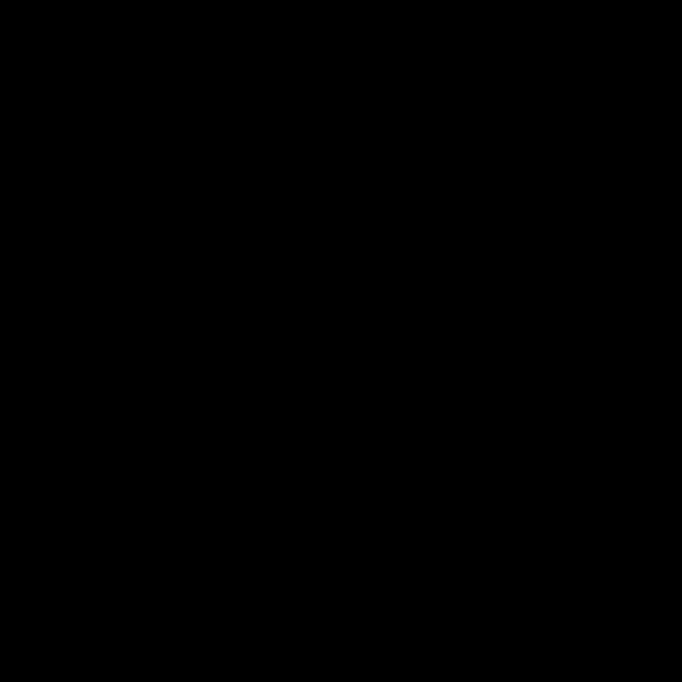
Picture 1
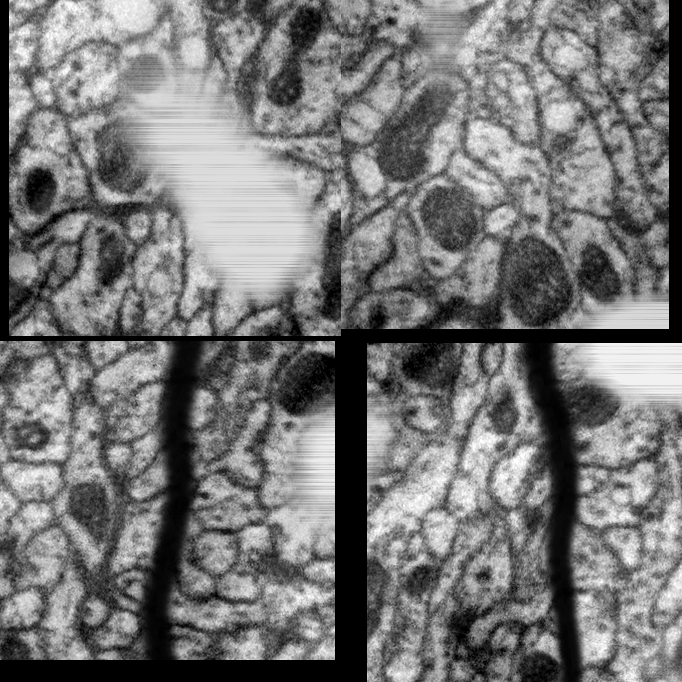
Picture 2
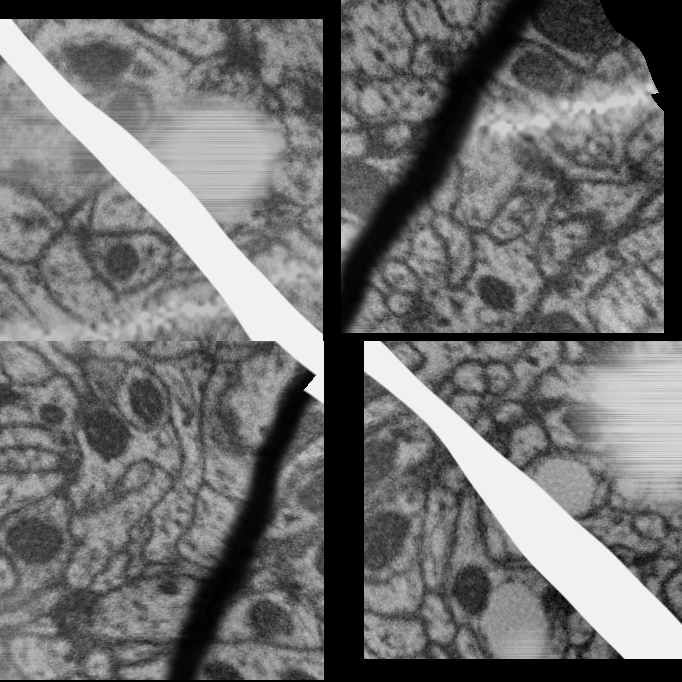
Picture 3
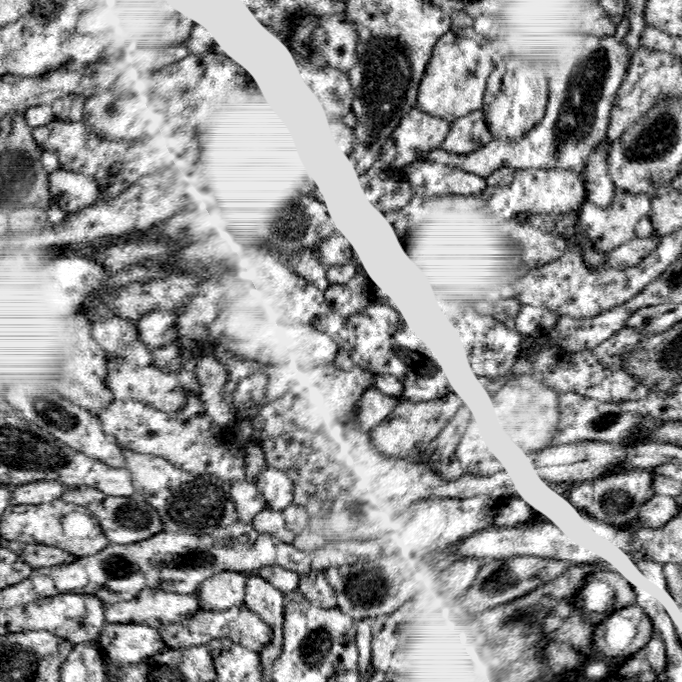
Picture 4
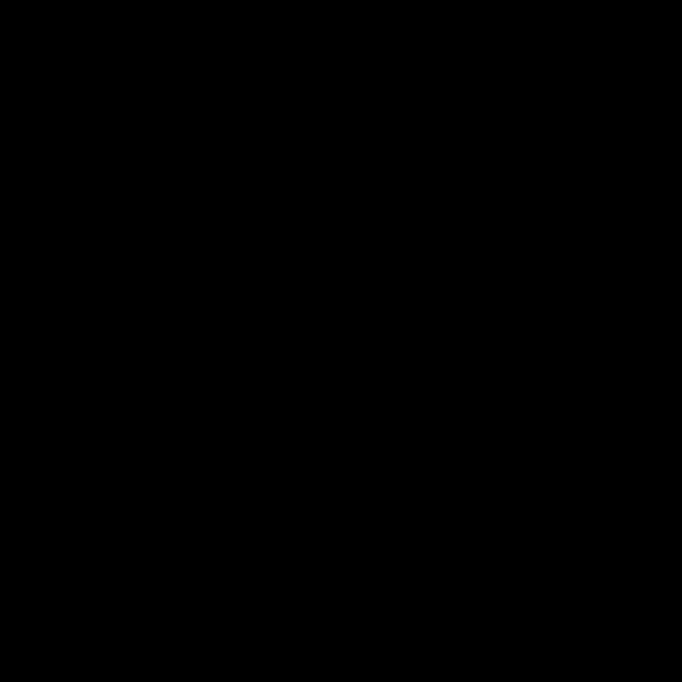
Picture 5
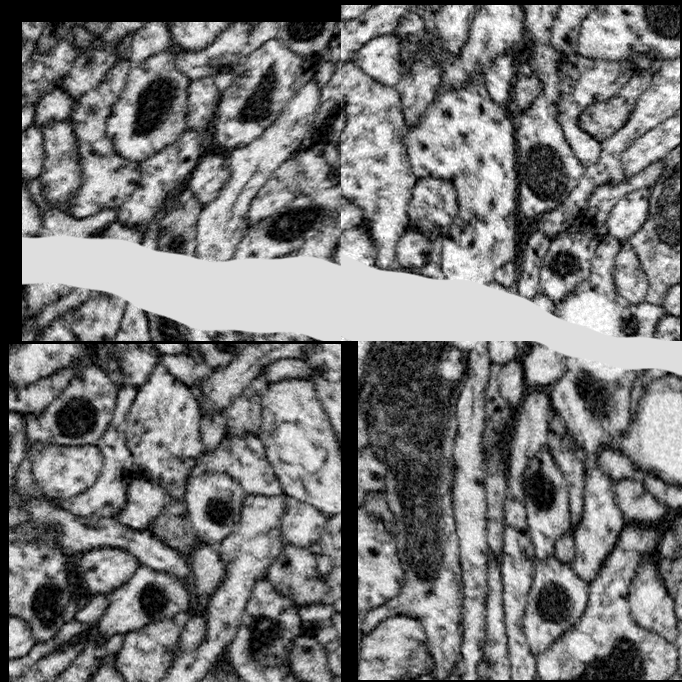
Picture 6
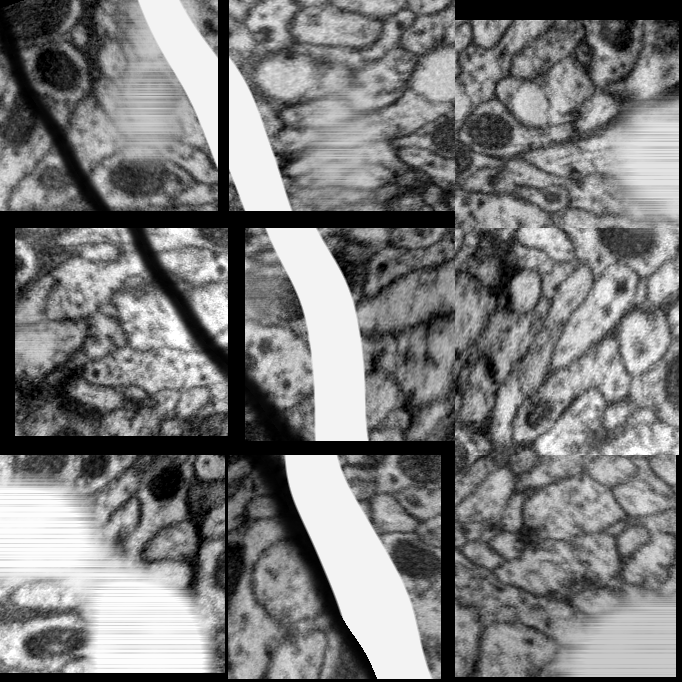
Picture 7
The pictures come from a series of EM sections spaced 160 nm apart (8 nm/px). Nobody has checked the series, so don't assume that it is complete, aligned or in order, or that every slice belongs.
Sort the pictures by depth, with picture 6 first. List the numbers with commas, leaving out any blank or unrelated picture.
6, 3, 7, 4, 2

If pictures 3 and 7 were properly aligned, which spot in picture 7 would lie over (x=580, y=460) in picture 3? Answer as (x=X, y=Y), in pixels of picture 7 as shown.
(x=337, y=83)

